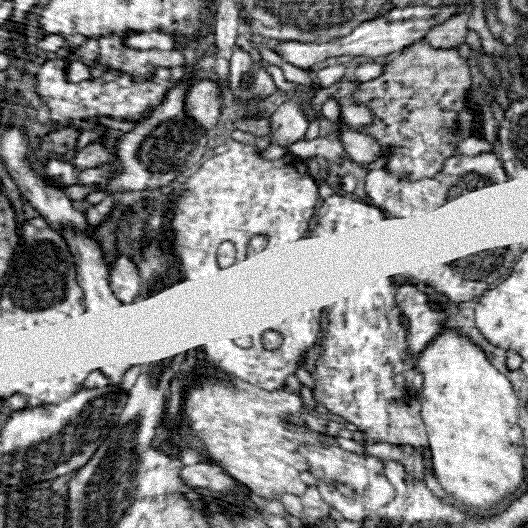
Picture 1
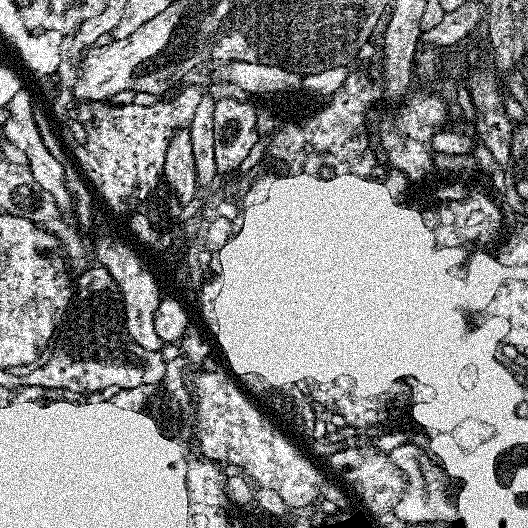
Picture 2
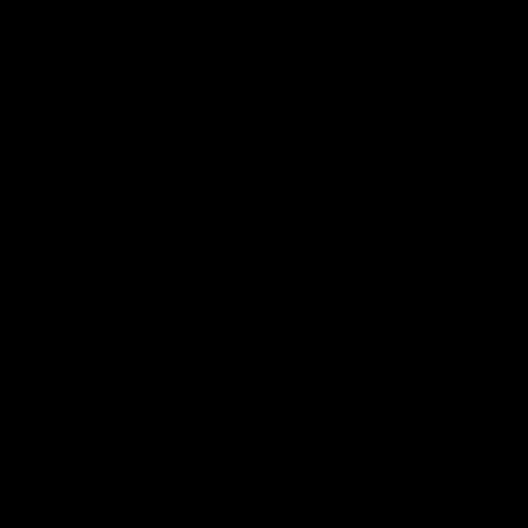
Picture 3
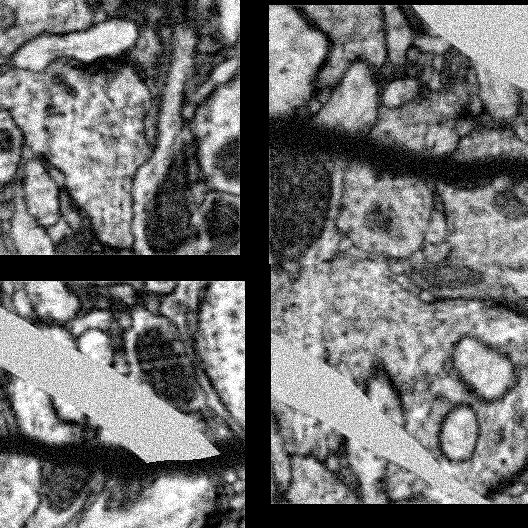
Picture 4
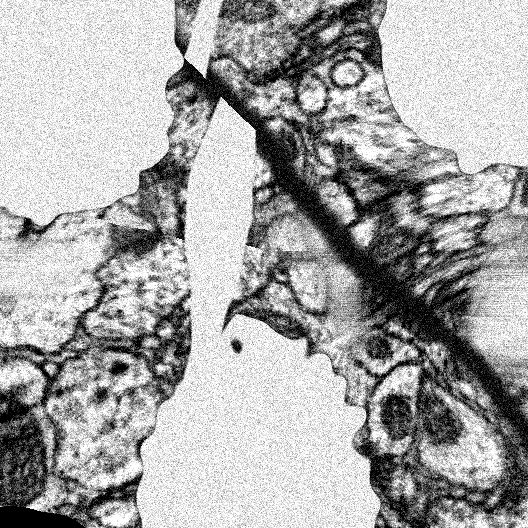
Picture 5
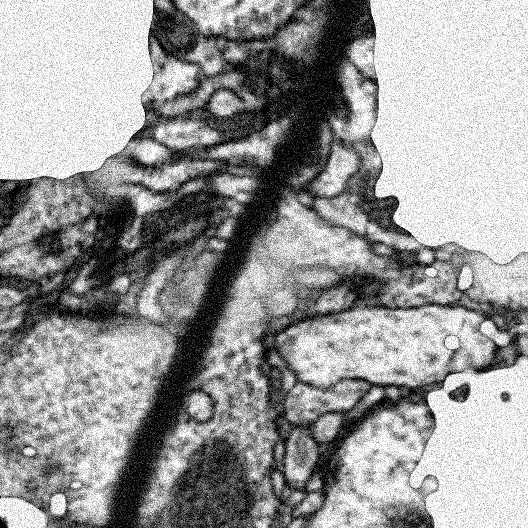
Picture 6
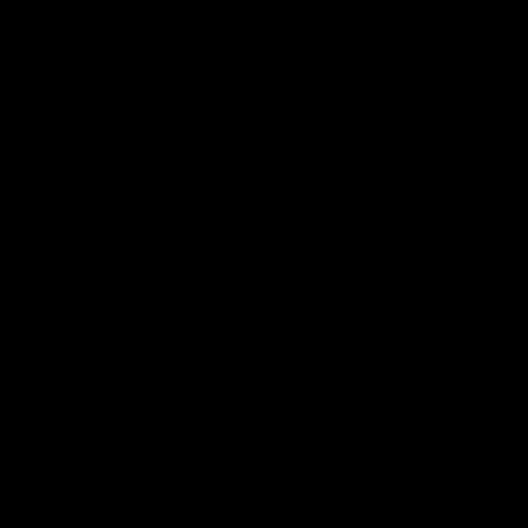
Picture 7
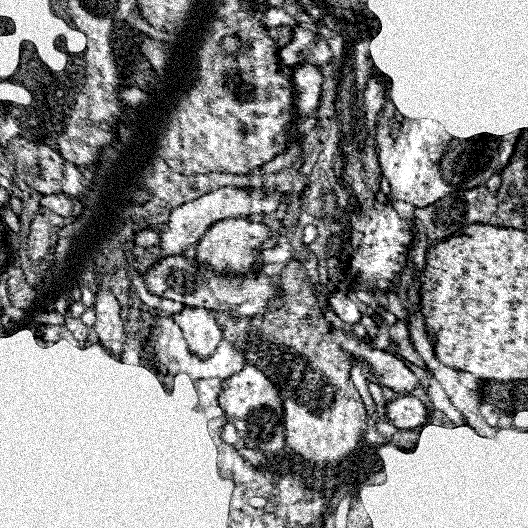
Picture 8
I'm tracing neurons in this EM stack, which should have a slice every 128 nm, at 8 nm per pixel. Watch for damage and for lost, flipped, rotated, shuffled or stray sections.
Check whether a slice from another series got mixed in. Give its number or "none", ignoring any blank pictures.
none

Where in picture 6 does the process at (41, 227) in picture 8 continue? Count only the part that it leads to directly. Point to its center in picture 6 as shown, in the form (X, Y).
(327, 428)

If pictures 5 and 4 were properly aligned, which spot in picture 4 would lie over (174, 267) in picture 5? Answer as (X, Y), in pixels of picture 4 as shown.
(425, 135)

